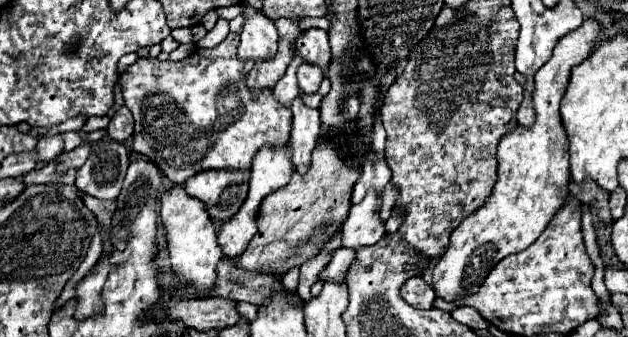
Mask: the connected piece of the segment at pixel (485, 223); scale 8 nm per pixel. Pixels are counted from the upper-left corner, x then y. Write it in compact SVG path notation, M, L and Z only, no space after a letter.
M593 18L585 20L577 30L557 40L551 58L535 72L535 90L531 94L535 108L533 126L517 124L499 140L499 180L491 198L453 230L451 244L433 270L433 290L443 300L453 302L455 298L473 294L499 260L529 248L563 206L563 200L557 196L557 188L567 188L569 184L569 158L567 134L563 134L563 126L559 124L559 102L565 94L571 68L589 56L601 30L601 22Z

